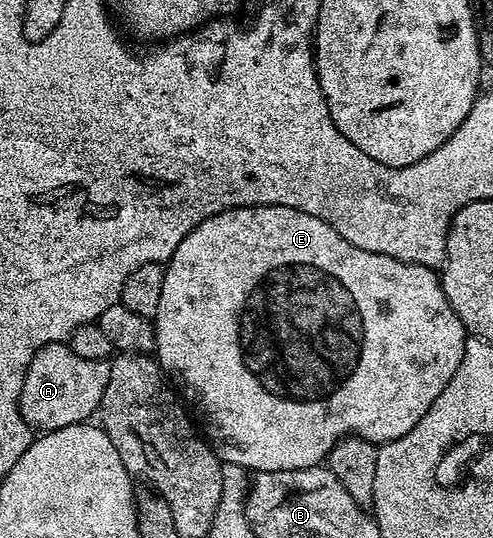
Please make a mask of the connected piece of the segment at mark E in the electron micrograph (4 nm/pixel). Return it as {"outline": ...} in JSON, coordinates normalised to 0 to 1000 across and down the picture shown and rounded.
{"outline":[[[511,381],[509,385],[485,385],[483,388],[452,392],[394,422],[379,437],[379,444],[371,444],[371,452],[363,452],[363,459],[355,459],[355,474],[343,478],[333,502],[335,517],[331,519],[331,543],[323,548],[323,578],[306,591],[310,621],[314,623],[314,669],[353,710],[359,706],[375,721],[375,730],[383,736],[385,745],[381,745],[381,751],[385,755],[391,751],[416,773],[412,805],[424,825],[432,829],[432,840],[448,851],[454,862],[483,864],[515,881],[548,879],[550,875],[598,875],[600,872],[621,872],[633,864],[651,864],[665,851],[671,831],[680,831],[680,823],[694,812],[714,809],[759,823],[779,823],[809,816],[809,809],[826,809],[826,801],[834,801],[834,794],[842,794],[842,786],[850,786],[850,779],[858,779],[858,771],[866,771],[874,749],[882,749],[890,727],[899,727],[899,719],[907,719],[915,695],[927,688],[927,678],[935,673],[937,660],[943,658],[943,636],[947,632],[943,606],[935,602],[929,589],[915,586],[911,565],[899,548],[892,513],[872,494],[811,485],[793,474],[777,474],[720,459],[696,437],[688,437],[688,429],[680,429],[680,422],[671,422],[655,407],[647,407],[639,400],[623,400],[615,392],[598,392],[590,385]]]}

